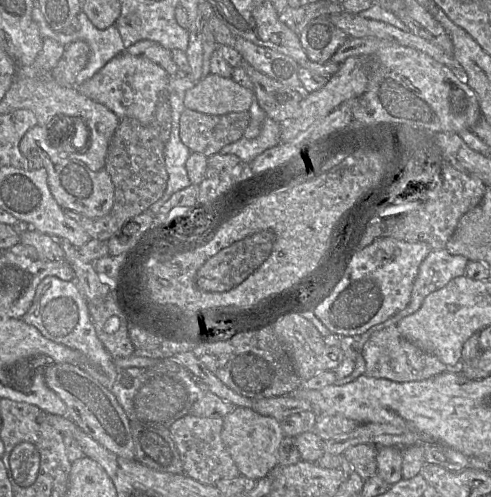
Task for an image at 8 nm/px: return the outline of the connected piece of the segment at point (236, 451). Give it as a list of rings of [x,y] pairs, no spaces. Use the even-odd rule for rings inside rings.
[[[236,407],[223,418],[222,442],[237,466],[240,475],[258,481],[265,478],[278,464],[278,450],[284,438],[280,421],[263,416],[252,408]]]

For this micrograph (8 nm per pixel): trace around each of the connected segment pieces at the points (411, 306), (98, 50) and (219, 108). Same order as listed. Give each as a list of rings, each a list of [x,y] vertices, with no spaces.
[[[446,248],[432,250],[419,267],[406,308],[360,335],[359,347],[364,346],[373,333],[397,325],[402,318],[416,312],[429,294],[446,286],[452,279],[465,275],[468,262],[465,256],[452,254]]]
[[[82,10],[78,15],[78,21],[80,28],[77,38],[89,45],[90,56],[87,65],[77,75],[76,86],[83,84],[115,56],[125,51],[120,32],[115,25],[100,30]]]
[[[209,74],[198,81],[193,88],[186,91],[184,104],[187,109],[203,114],[223,115],[232,112],[248,111],[253,100],[253,90],[241,86],[232,78]]]

